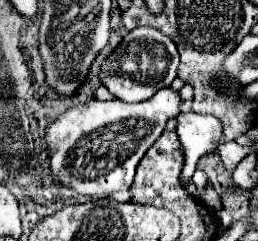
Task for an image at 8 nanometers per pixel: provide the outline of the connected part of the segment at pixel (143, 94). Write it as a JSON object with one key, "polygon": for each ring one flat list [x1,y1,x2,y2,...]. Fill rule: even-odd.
{"polygon":[[137,27,123,37,121,45,105,61,101,81,117,99,125,103,145,101,153,97,159,89,171,85,171,81,177,77,177,65,179,53,175,43,167,35,151,27]]}

